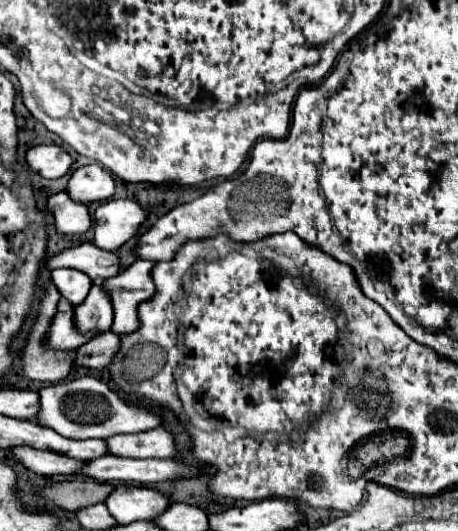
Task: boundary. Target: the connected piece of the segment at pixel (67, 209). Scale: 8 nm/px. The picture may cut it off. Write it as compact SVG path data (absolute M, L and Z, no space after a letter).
M61 191L61 193L47 197L47 205L55 205L53 209L49 209L49 213L53 215L53 221L59 233L81 235L91 227L89 207L81 203L71 203L67 193Z

